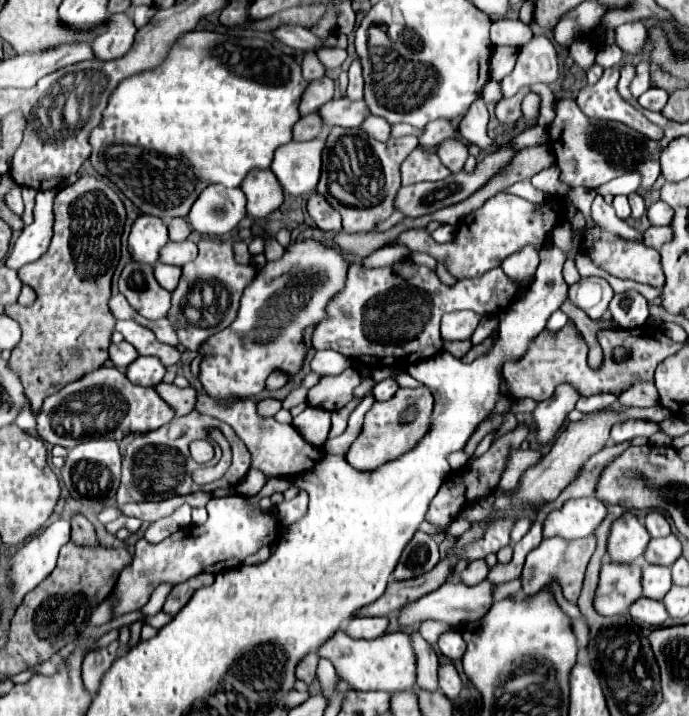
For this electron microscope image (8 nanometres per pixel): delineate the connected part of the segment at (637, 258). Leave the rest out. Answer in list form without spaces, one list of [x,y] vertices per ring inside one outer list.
[[[594,226],[592,232],[586,230],[586,238],[582,242],[582,252],[588,256],[588,238],[598,238],[594,242],[594,264],[598,264],[600,268],[604,268],[606,272],[618,276],[618,278],[628,278],[628,280],[636,280],[642,284],[650,284],[654,288],[662,288],[664,286],[664,272],[660,266],[660,252],[654,248],[648,248],[644,244],[638,242],[622,242],[620,238],[616,238],[610,232],[600,230],[598,226]]]

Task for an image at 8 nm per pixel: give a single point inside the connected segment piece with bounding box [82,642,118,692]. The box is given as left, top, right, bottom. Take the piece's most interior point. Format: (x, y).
(96, 664)

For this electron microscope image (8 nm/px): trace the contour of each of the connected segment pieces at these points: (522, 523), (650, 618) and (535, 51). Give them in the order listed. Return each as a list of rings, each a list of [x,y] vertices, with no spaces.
[[[520,518],[520,520],[516,522],[516,526],[512,528],[512,542],[516,544],[518,540],[522,540],[522,536],[524,536],[528,530],[530,530],[530,518]]]
[[[638,598],[632,606],[630,606],[630,614],[634,620],[646,622],[650,626],[662,626],[664,620],[668,618],[668,612],[664,608],[664,604],[660,600],[652,600],[652,598]]]
[[[534,36],[528,44],[520,48],[518,62],[514,70],[502,80],[504,98],[514,96],[522,86],[530,84],[550,84],[560,76],[556,50],[552,40],[546,36]]]

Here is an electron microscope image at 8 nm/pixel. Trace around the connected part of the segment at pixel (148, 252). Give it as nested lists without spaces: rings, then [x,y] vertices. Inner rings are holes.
[[[140,214],[134,220],[128,238],[128,248],[134,260],[156,264],[158,252],[166,242],[168,242],[168,228],[160,218]]]

